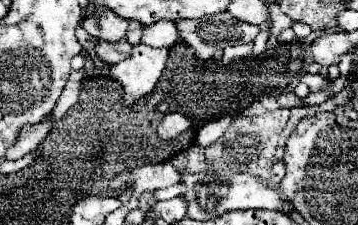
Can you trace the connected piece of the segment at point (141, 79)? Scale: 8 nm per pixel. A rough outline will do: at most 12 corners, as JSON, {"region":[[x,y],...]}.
{"region":[[137,44],[111,65],[124,90],[123,106],[151,94],[167,48]]}

